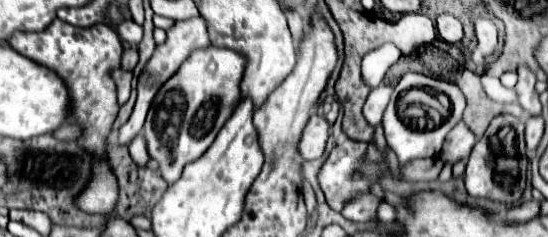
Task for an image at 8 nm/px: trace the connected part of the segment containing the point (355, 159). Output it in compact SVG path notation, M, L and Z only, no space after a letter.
M347 139L330 151L326 163L322 165L322 169L318 173L318 182L328 205L334 211L340 213L348 201L352 201L354 197L358 197L362 193L370 193L372 185L380 185L380 181L384 177L382 165L376 161L368 161L366 153L368 153L368 143Z

